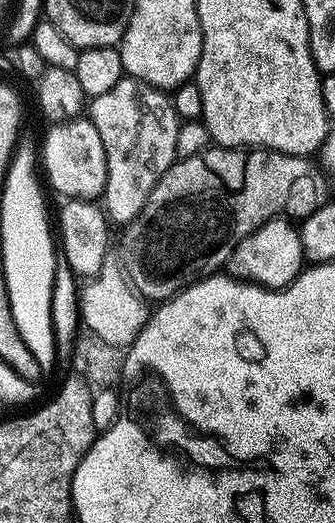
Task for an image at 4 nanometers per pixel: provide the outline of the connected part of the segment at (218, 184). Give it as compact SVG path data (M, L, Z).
M216 146L197 156L178 159L162 174L138 215L124 227L120 257L135 292L148 301L164 302L192 283L216 273L226 265L233 248L245 236L286 207L291 183L307 165L302 157L276 150Z

